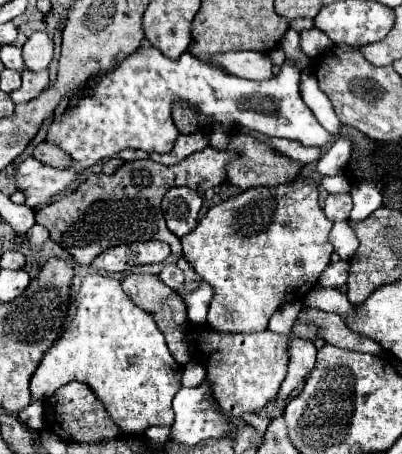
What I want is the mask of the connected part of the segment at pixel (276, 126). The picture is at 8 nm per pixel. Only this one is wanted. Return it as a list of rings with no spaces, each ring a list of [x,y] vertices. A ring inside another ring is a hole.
[[[140,47],[132,55],[122,55],[118,67],[112,71],[90,79],[88,85],[94,93],[84,95],[74,109],[66,111],[60,121],[50,125],[46,139],[70,153],[74,165],[60,171],[30,157],[16,169],[18,189],[26,193],[28,207],[46,205],[50,203],[50,197],[70,185],[80,171],[104,157],[114,157],[122,149],[168,153],[178,137],[178,129],[170,117],[170,105],[176,99],[186,99],[200,113],[212,117],[216,129],[230,129],[232,123],[238,123],[268,137],[292,139],[306,147],[326,147],[332,135],[316,121],[312,111],[300,99],[298,79],[300,71],[290,59],[284,61],[276,77],[268,81],[250,81],[226,73],[222,67],[202,63],[190,57],[190,53],[172,61],[154,47]]]

